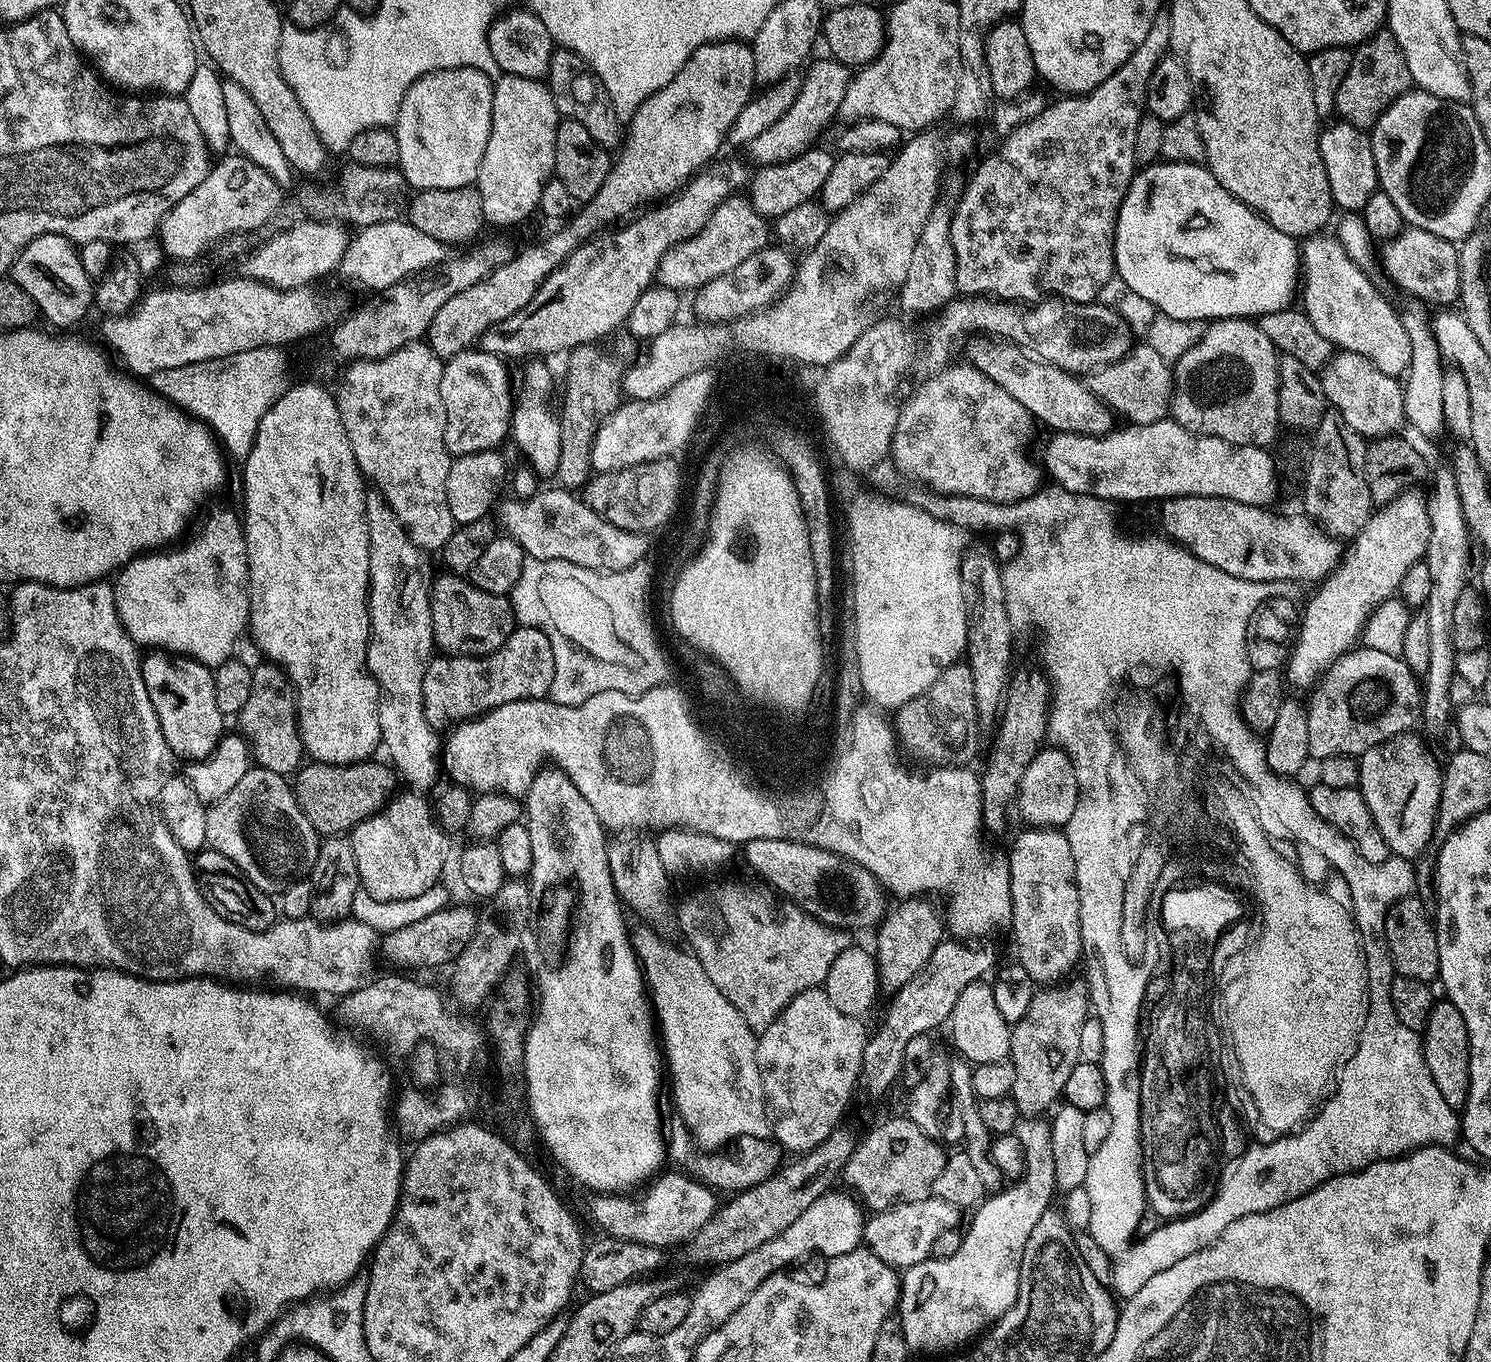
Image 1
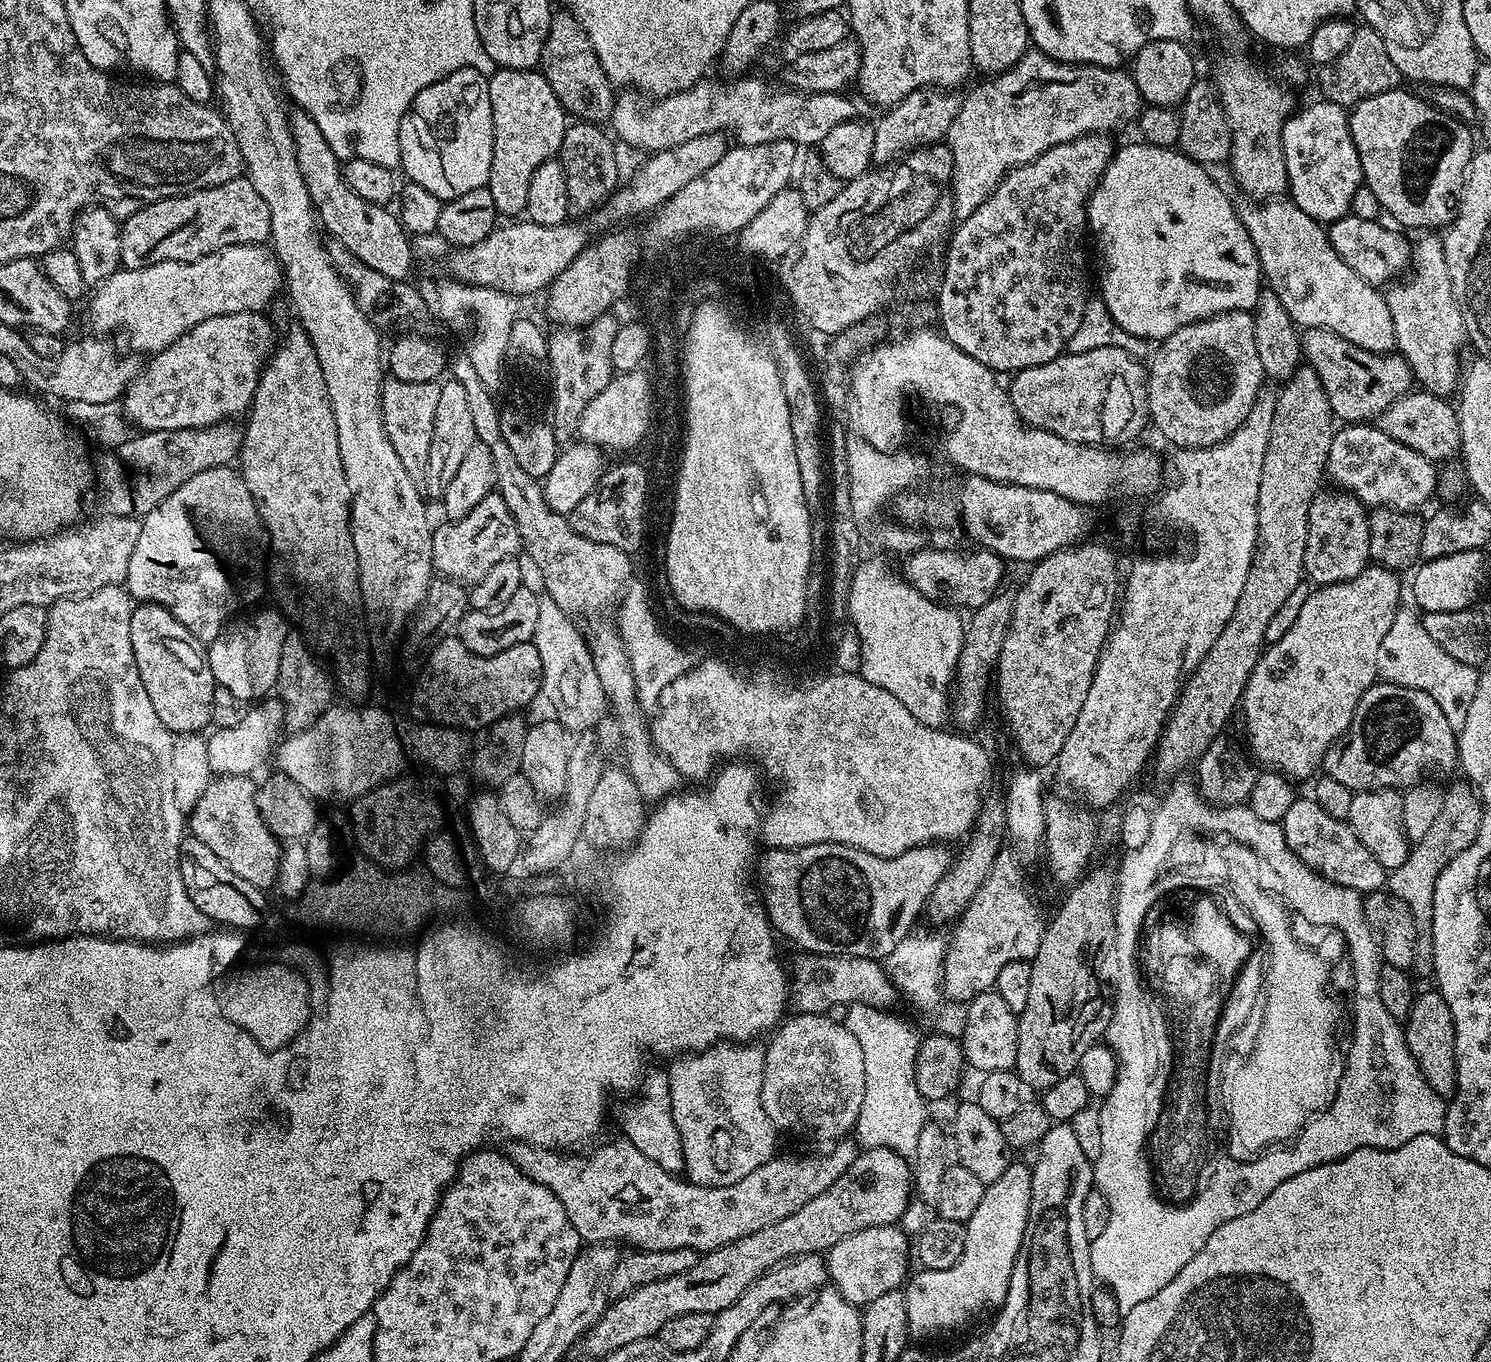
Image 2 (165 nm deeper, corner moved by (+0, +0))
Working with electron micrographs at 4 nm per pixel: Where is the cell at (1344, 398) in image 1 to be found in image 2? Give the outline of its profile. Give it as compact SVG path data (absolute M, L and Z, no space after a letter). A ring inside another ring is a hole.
M1413 390L1408 395L1398 398L1378 418L1378 426L1394 442L1402 442L1402 446L1410 446L1418 454L1433 462L1448 462L1460 451L1460 419L1456 416L1456 408L1448 405L1449 401L1432 392Z

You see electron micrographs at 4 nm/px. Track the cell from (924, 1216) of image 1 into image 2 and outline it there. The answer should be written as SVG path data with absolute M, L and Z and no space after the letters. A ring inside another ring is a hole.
M896 1224L870 1226L866 1230L858 1230L858 1234L842 1238L842 1242L828 1249L828 1279L831 1287L842 1294L842 1298L854 1305L863 1306L905 1283L909 1275L908 1256L910 1260L910 1240L903 1228Z

